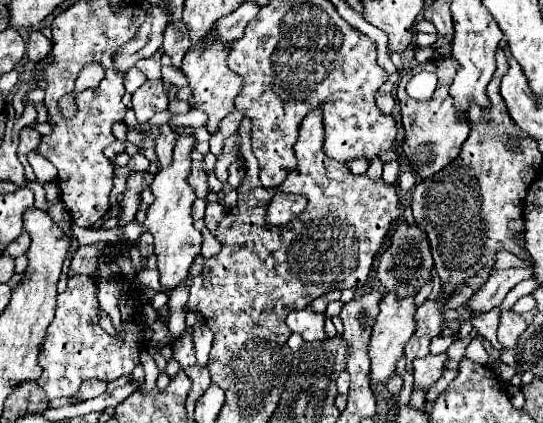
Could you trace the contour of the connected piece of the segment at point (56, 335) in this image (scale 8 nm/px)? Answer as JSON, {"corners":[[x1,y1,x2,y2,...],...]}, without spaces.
{"corners":[[73,276,67,282,65,292,57,294,57,308,55,308,55,318,47,328,47,336,45,336,45,344,41,348,39,354,39,366,43,368,41,378,37,380,37,384,45,390,49,400,55,398,71,398,79,392,79,386,83,380,87,378,99,378,105,382,113,382,123,374,131,374,133,368,139,364,139,354,141,354,141,342,143,342,143,326,139,322,129,322,125,324,125,340,121,342,119,336,109,336,107,332,103,332,99,326,91,326,89,320,93,316,99,316,99,302,97,302,97,284,93,284,93,278,89,276]]}

